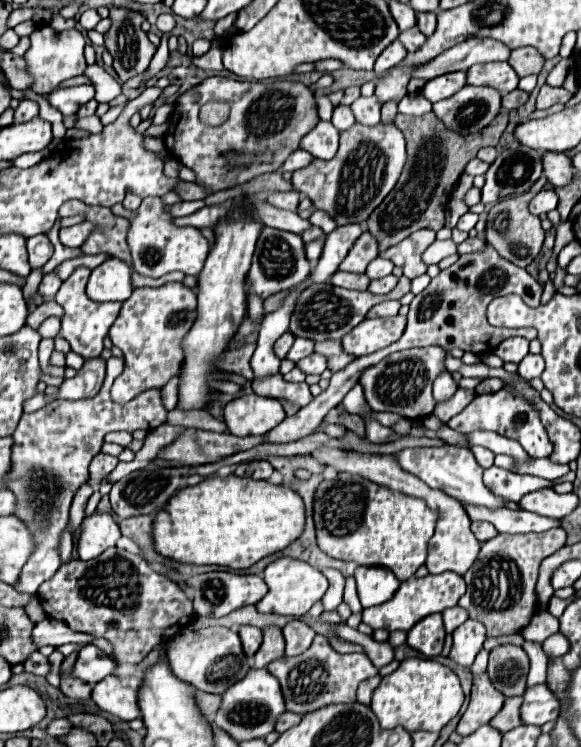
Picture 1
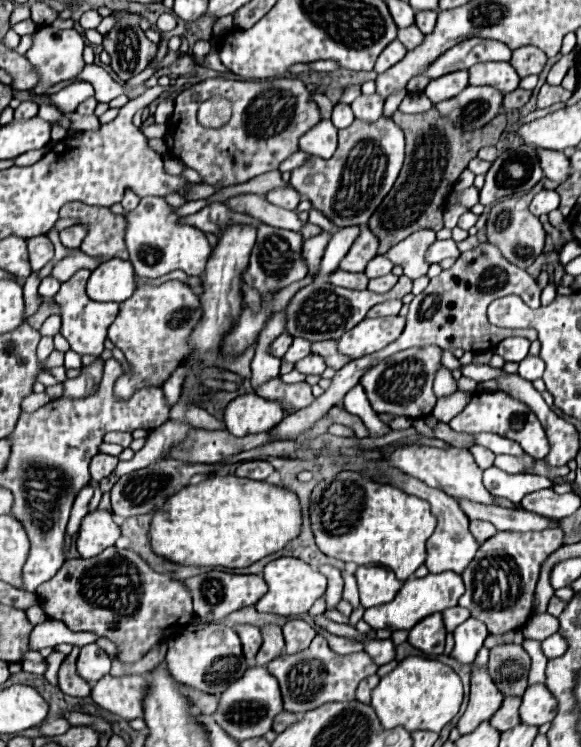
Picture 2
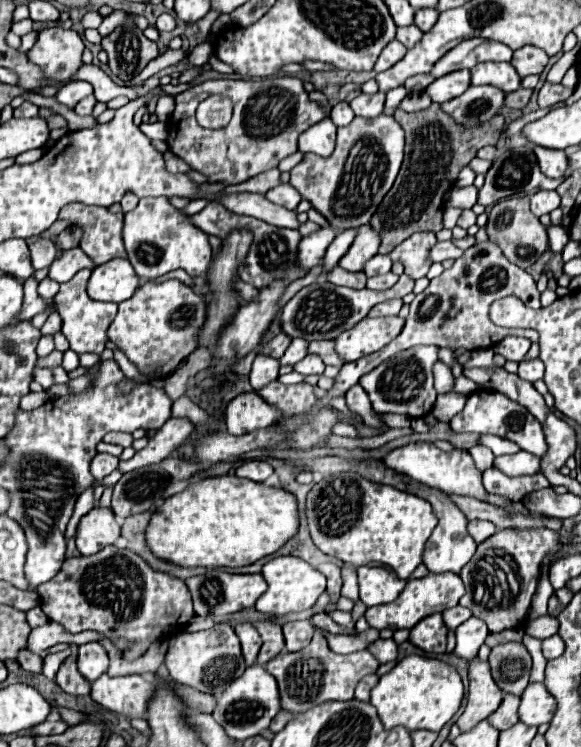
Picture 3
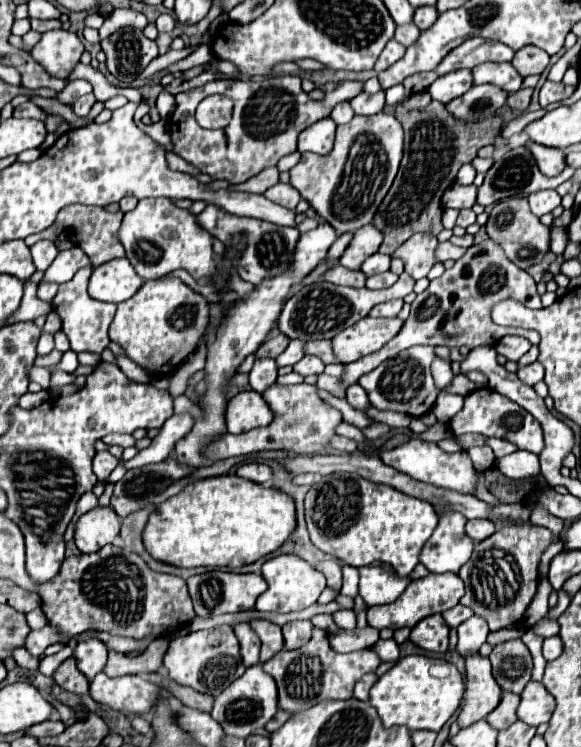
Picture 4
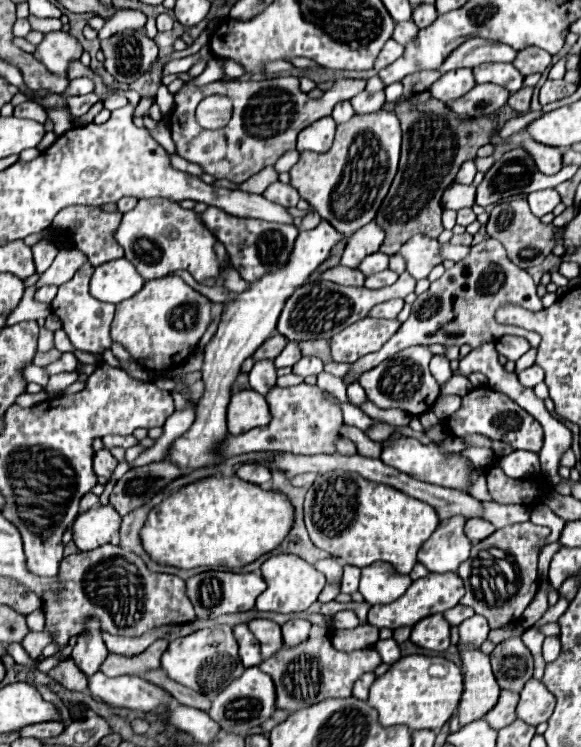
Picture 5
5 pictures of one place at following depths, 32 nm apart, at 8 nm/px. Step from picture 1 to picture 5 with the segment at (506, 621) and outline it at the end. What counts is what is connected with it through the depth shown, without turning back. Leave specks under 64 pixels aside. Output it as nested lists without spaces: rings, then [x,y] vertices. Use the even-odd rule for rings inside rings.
[[[532,522],[512,524],[496,530],[486,540],[474,544],[470,560],[458,568],[458,576],[464,580],[468,592],[460,604],[474,608],[476,614],[484,616],[490,628],[502,628],[522,618],[522,612],[532,602],[538,590],[538,554],[540,540],[550,536],[550,528],[536,526]]]

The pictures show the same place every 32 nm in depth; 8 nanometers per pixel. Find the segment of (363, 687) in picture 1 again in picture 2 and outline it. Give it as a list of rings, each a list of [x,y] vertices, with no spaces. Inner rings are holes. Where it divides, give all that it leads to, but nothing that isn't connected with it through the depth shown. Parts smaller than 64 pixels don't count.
[[[378,674],[376,676],[368,676],[366,680],[362,680],[360,686],[358,686],[358,690],[356,690],[356,700],[362,702],[362,704],[370,704],[370,694],[378,686],[378,682],[380,682]]]

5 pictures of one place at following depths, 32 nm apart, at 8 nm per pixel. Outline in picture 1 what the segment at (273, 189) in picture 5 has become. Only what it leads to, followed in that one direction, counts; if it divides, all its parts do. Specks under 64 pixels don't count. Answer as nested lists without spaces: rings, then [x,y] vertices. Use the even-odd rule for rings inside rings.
[[[272,192],[266,200],[268,200],[268,204],[272,204],[274,208],[280,208],[280,210],[290,210],[290,212],[296,212],[296,208],[298,208],[298,192]]]

